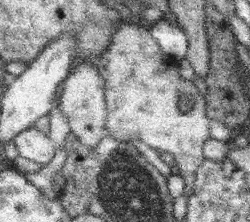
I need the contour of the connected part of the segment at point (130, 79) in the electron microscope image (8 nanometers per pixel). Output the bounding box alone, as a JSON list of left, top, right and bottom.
[94,20,210,200]

